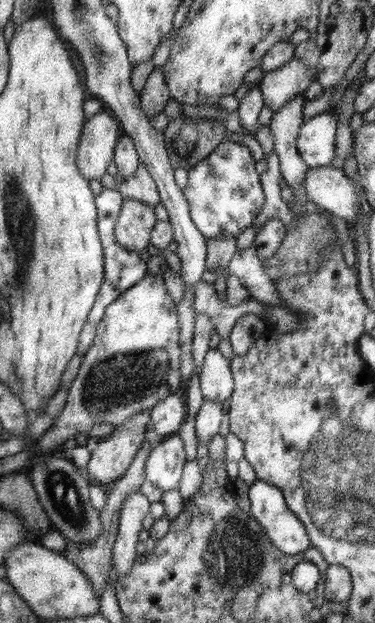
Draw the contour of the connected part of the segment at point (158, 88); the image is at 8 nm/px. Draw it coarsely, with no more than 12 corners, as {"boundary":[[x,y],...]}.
{"boundary":[[162,68],[154,69],[139,93],[149,121],[171,98]]}

